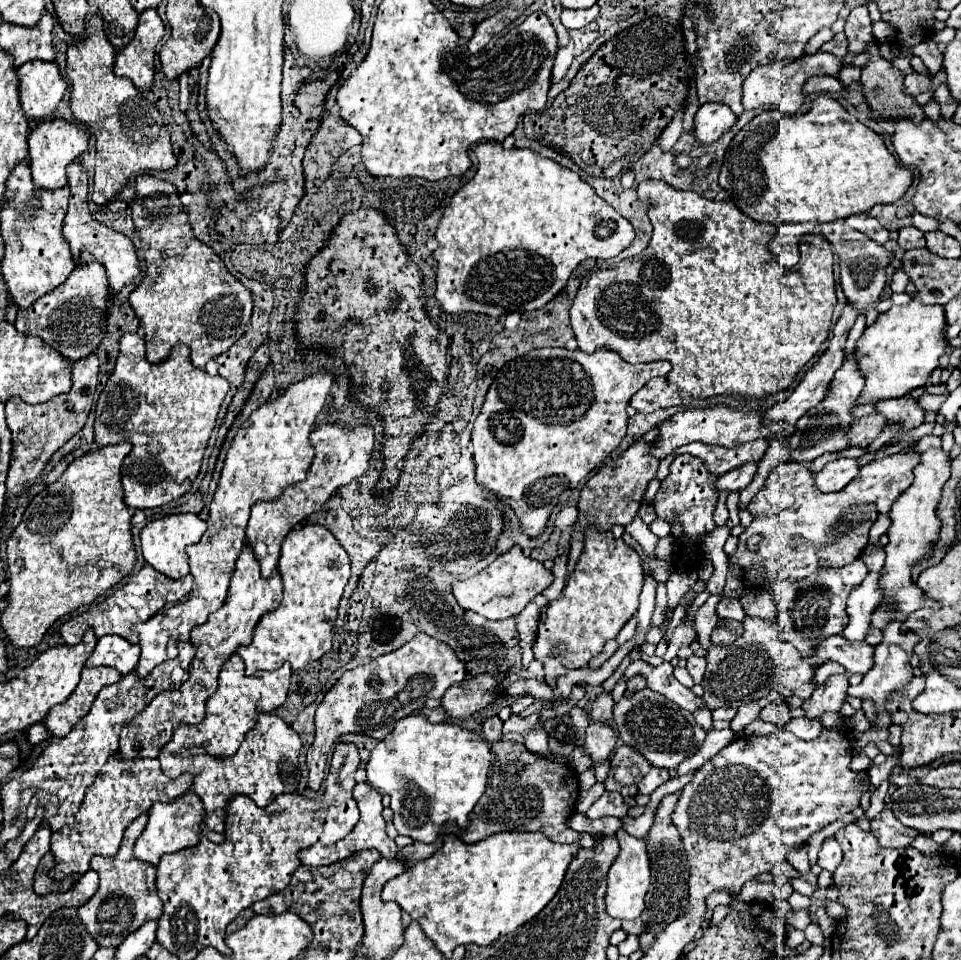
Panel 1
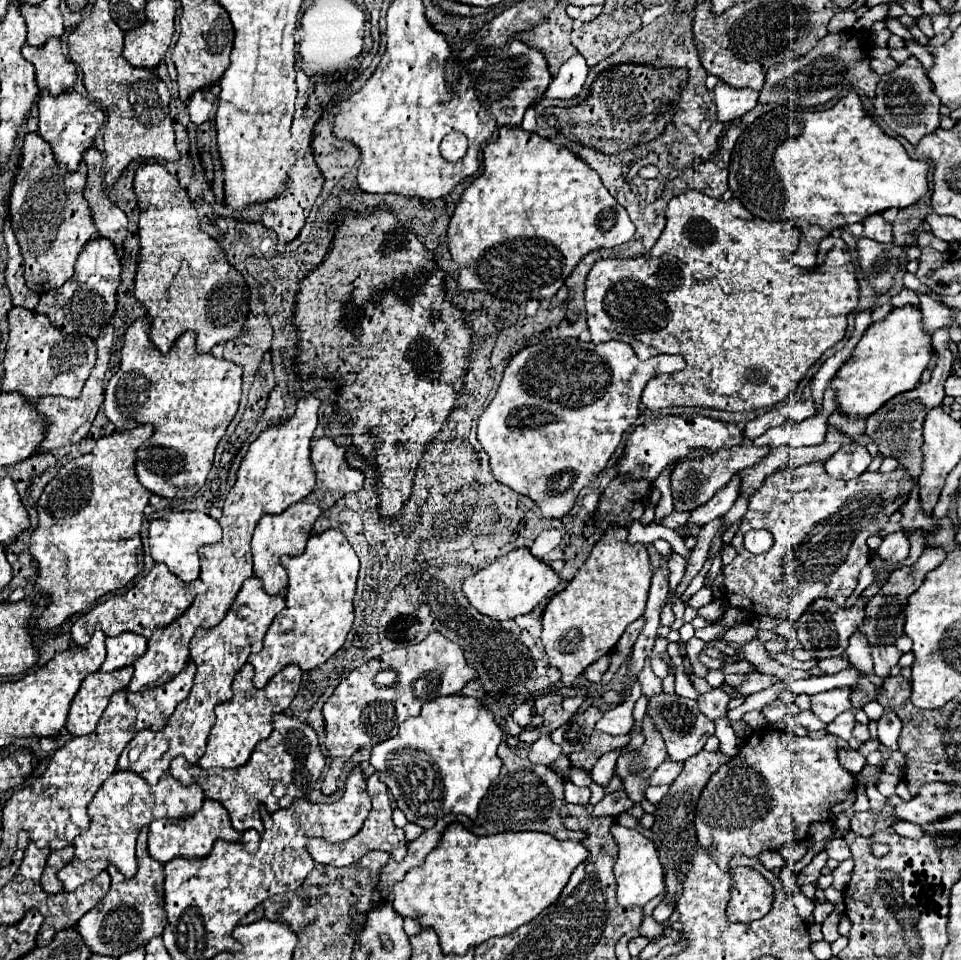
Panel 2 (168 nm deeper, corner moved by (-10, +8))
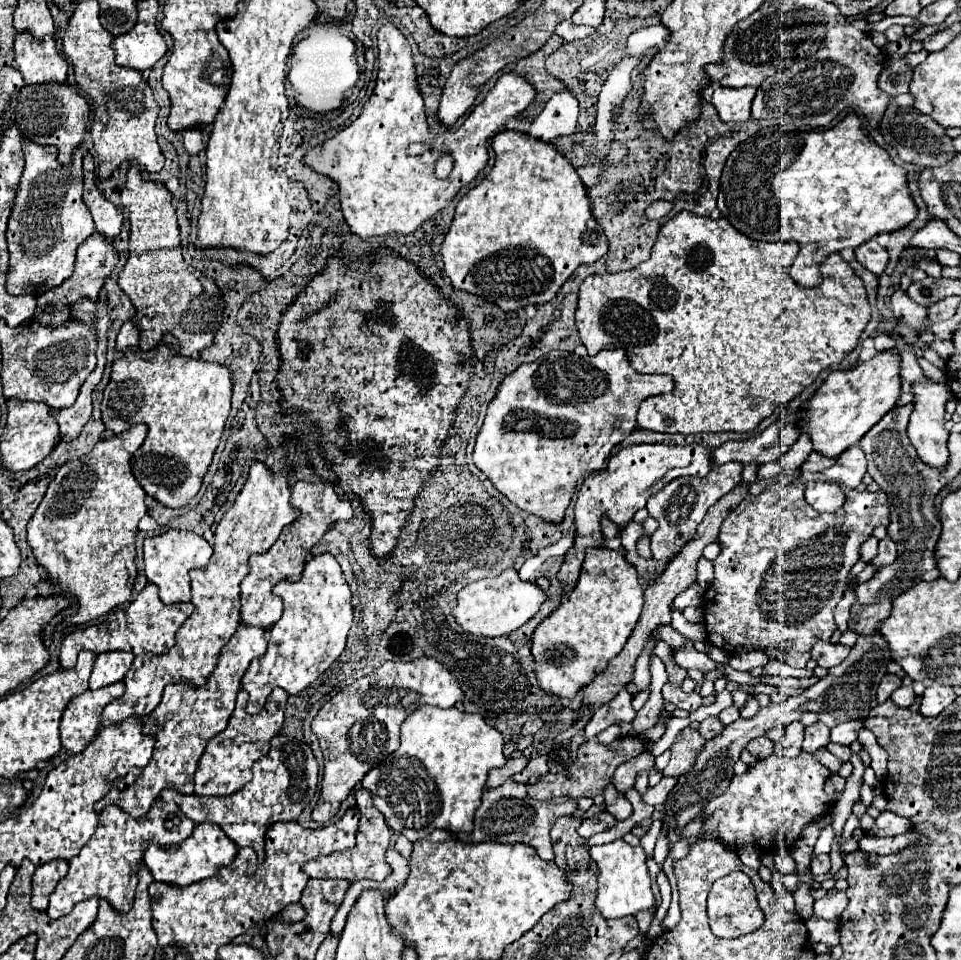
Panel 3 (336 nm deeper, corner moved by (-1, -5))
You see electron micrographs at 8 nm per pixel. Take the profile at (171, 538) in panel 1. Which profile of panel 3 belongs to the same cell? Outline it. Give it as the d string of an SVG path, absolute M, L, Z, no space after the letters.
M170 529L162 535L144 539L144 571L146 571L148 581L160 589L160 601L166 605L188 603L192 599L188 571L192 567L208 565L210 557L212 557L210 543L192 531Z

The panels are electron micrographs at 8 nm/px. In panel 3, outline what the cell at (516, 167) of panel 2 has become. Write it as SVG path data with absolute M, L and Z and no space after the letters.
M506 129L492 139L492 149L496 153L492 171L456 205L454 221L442 243L442 259L454 289L474 293L508 313L550 301L580 265L596 263L608 245L602 227L590 213L586 187L572 163L552 143Z

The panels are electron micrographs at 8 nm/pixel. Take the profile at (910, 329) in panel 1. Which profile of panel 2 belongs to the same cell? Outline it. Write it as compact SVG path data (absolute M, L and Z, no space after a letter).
M913 304L893 308L883 320L873 322L865 330L855 352L833 378L831 386L837 390L839 410L855 418L873 414L893 396L915 388L923 370L929 366L931 356L933 344L923 326L921 310Z

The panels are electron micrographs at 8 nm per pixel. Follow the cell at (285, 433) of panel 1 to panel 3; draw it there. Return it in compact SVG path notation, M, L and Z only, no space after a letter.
M254 461L248 481L232 509L216 527L214 555L206 567L192 569L192 603L194 613L176 633L176 645L164 657L138 655L124 677L126 693L106 705L102 711L100 727L108 723L122 723L128 717L150 715L162 699L162 691L170 683L192 683L196 687L206 685L210 673L218 665L218 653L230 641L240 625L240 581L248 575L248 559L252 553L266 553L280 537L282 529L298 519L298 509L290 507L290 485L286 473L272 473L264 463Z

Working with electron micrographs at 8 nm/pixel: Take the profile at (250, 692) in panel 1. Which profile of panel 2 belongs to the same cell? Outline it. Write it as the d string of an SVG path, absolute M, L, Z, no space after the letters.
M247 662L233 680L233 698L227 702L219 702L215 706L217 722L211 728L211 734L207 740L207 750L197 762L199 766L203 766L203 768L215 768L215 766L237 768L237 766L245 764L245 760L251 756L255 744L271 734L271 730L273 730L271 714L287 710L301 684L301 668L297 664L285 666L261 690L257 690L253 686L253 674L253 666Z

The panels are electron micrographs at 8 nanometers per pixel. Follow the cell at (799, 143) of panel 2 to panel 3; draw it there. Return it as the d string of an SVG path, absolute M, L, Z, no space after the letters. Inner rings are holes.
M856 113L846 115L836 127L828 131L760 131L746 139L742 145L738 145L738 149L734 149L734 153L730 153L724 165L720 177L718 209L732 227L750 239L800 243L800 251L790 269L792 279L800 287L816 287L822 283L820 265L830 254L838 253L846 247L856 249L880 233L898 231L918 215L918 209L908 191L906 171L894 165L890 155L864 133L862 121ZM772 189L782 209L772 209Z

